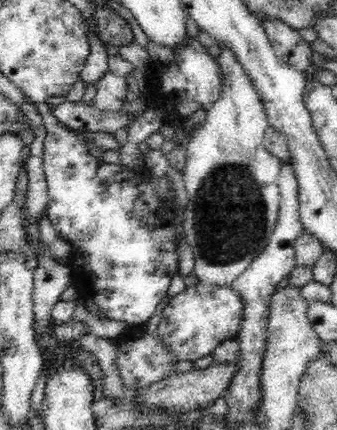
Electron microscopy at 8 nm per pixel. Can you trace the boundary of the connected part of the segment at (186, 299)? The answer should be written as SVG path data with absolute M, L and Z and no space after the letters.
M199 281L197 284L186 287L169 300L162 311L163 317L157 327L156 335L165 339L170 351L174 352L172 355L175 355L178 361L195 362L202 357L212 355L223 341L236 339L242 328L242 322L245 321L244 308L245 305L239 297L238 290L234 290L231 286L204 284Z

